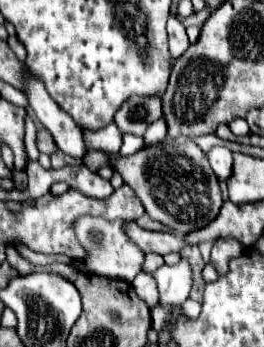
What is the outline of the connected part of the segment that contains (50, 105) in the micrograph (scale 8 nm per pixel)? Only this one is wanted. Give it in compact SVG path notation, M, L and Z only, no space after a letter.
M28 74L26 96L30 100L32 112L44 124L44 128L48 128L48 132L52 134L58 150L72 156L72 158L82 158L86 154L86 144L84 144L84 138L82 138L82 130L50 98L50 94L46 94L46 88L42 86L42 82L38 82L32 74Z

